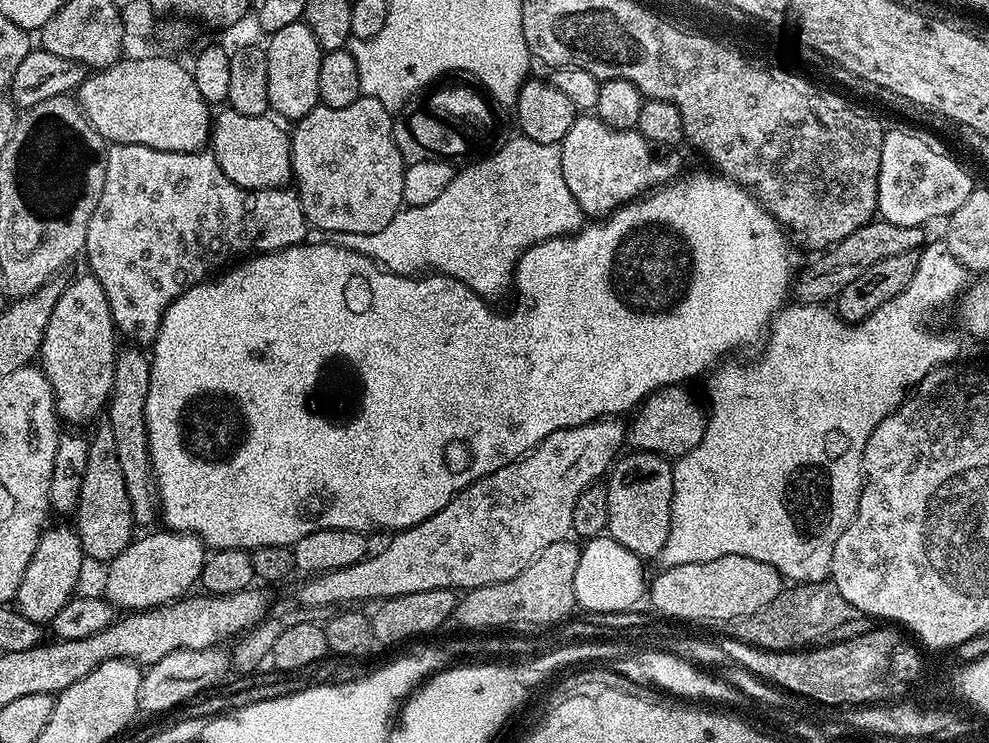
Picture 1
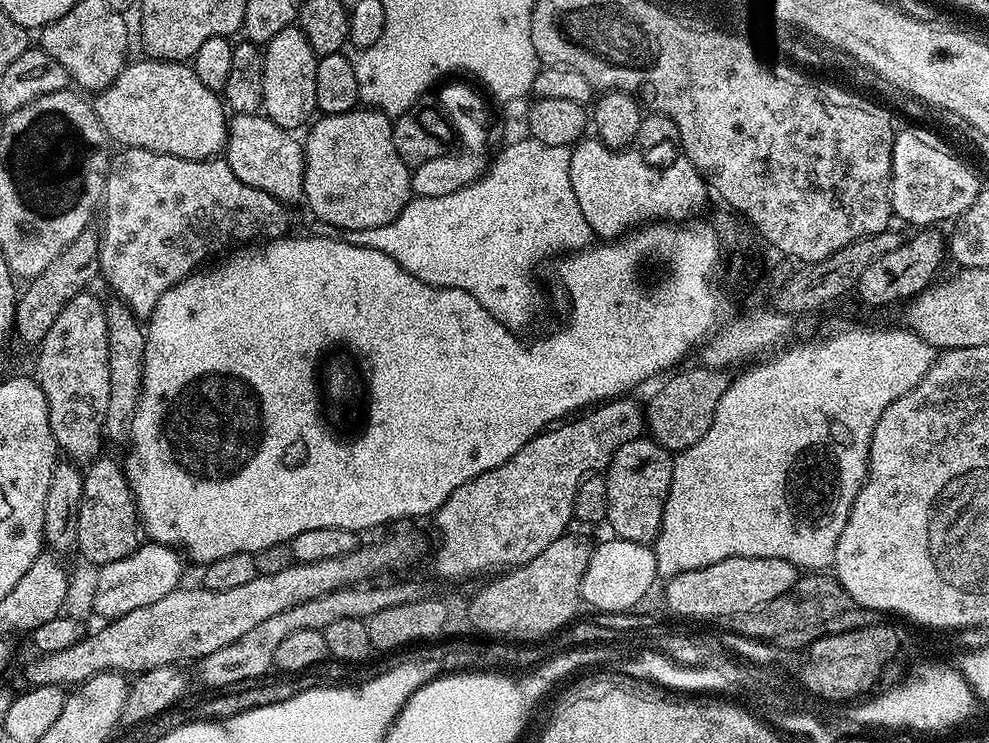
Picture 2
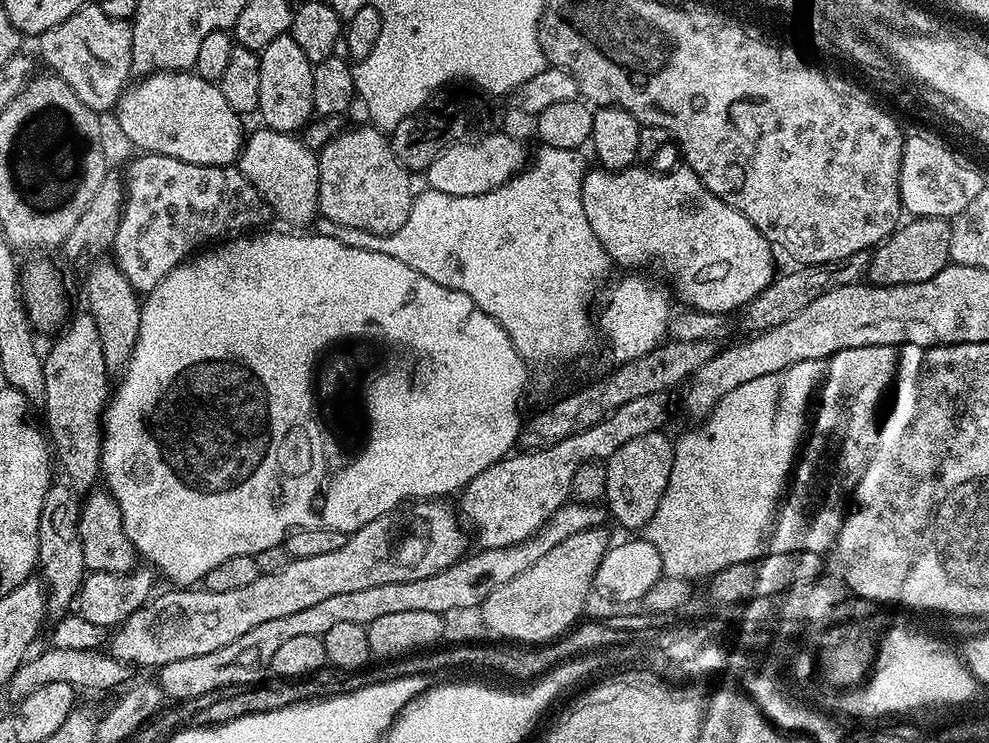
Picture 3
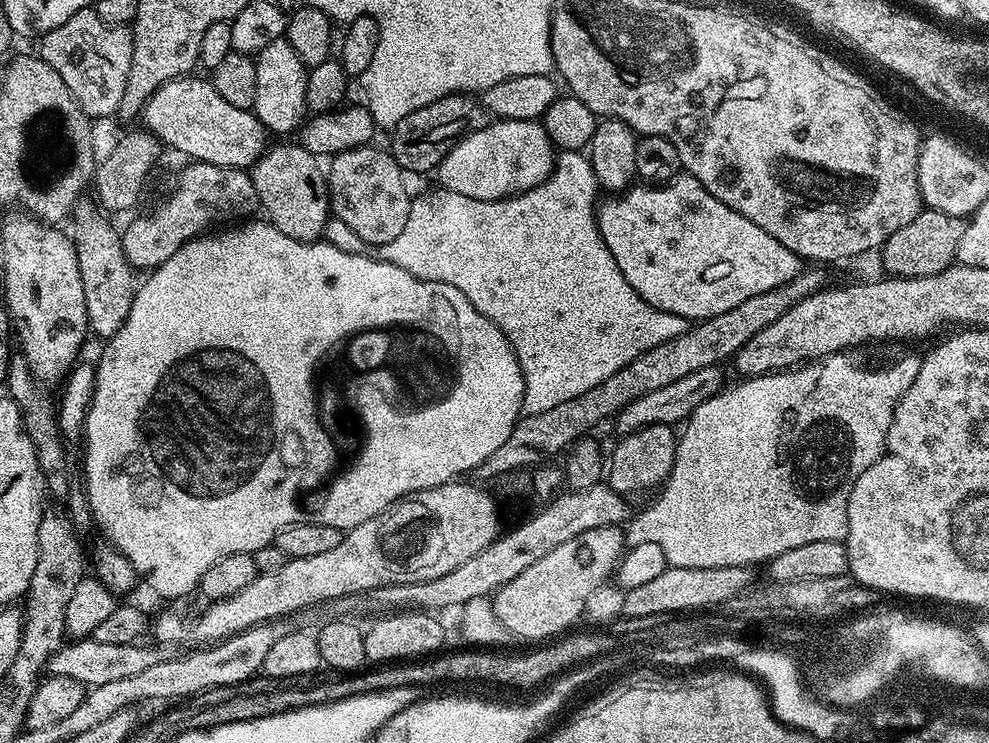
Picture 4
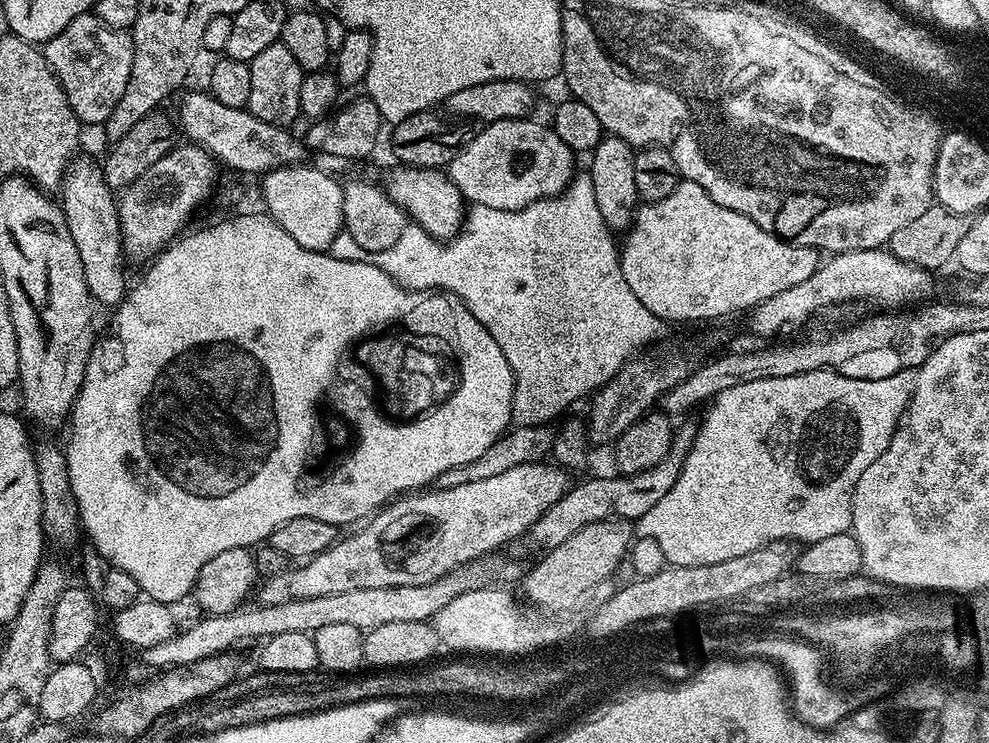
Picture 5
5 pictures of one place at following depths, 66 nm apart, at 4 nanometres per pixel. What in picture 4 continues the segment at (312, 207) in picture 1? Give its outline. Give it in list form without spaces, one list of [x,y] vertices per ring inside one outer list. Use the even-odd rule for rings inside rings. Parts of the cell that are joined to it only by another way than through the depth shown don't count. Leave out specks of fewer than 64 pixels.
[[[375,146],[348,149],[331,157],[326,168],[328,185],[328,203],[335,219],[346,222],[358,238],[367,244],[385,244],[406,227],[406,218],[410,218],[410,206],[413,197],[408,196],[408,188],[404,185],[406,173],[396,165],[391,151]]]

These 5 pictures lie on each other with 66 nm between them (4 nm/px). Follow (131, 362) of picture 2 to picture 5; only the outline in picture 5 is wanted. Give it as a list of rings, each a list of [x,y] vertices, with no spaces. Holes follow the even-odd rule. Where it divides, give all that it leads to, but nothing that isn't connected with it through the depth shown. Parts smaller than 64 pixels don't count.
[[[85,154],[77,155],[64,175],[62,207],[66,226],[70,226],[70,238],[78,246],[78,258],[82,258],[82,270],[86,274],[86,286],[97,305],[115,306],[126,295],[124,284],[124,243],[120,238],[120,209],[114,189],[106,182],[103,167]]]

